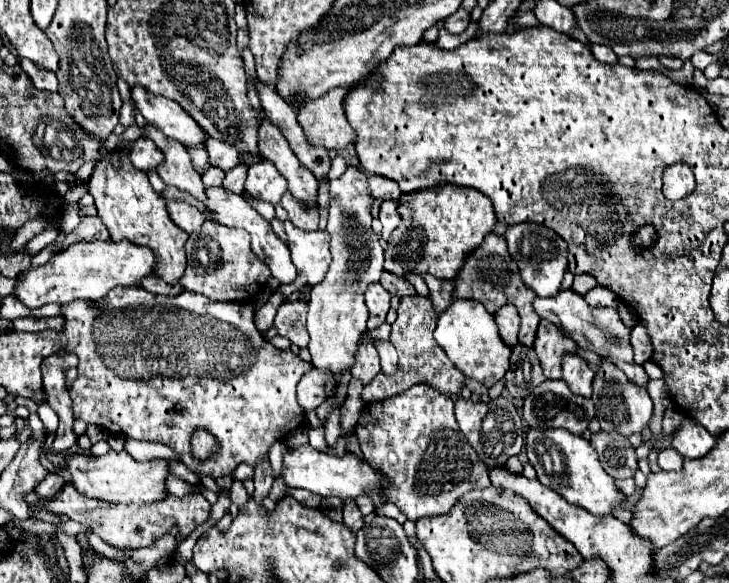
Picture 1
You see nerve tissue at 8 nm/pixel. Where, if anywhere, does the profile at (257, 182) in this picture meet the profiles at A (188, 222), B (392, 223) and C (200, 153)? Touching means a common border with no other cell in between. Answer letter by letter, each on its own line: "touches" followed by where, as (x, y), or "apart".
A: apart
B: apart
C: apart

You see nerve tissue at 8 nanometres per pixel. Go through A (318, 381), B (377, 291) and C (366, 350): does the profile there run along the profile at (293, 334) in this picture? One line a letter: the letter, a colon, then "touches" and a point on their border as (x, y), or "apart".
A: apart
B: apart
C: apart

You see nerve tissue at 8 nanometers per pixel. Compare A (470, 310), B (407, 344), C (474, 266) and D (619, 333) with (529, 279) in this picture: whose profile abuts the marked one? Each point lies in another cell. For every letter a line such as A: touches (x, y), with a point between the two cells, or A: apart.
A: apart
B: apart
C: touches (516, 267)
D: touches (548, 296)

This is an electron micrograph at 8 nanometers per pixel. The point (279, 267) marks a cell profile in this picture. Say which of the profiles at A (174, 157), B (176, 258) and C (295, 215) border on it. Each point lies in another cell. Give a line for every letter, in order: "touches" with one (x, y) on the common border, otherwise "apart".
A: touches (205, 195)
B: apart
C: apart

